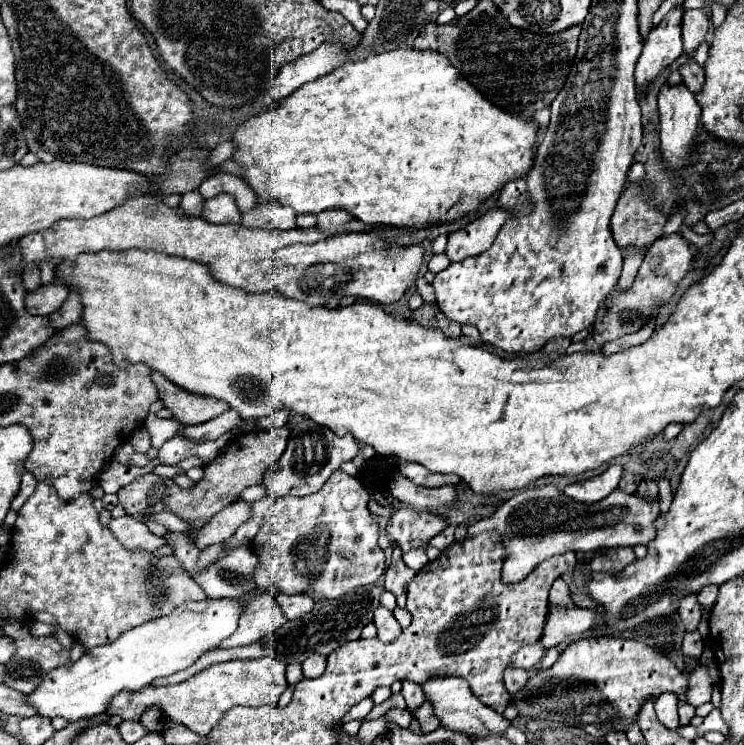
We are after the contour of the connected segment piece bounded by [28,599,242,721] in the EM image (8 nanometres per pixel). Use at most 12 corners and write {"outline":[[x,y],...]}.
{"outline":[[242,599],[188,601],[66,663],[28,695],[44,717],[104,713],[190,667]]}

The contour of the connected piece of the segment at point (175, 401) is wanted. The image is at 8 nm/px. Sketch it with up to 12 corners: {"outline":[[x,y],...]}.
{"outline":[[158,371],[152,381],[182,425],[200,425],[230,409],[226,401],[184,391]]}

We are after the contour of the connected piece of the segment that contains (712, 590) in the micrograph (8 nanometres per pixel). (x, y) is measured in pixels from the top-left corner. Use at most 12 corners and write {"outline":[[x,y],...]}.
{"outline":[[706,585],[698,591],[698,603],[710,609],[716,601],[718,585]]}

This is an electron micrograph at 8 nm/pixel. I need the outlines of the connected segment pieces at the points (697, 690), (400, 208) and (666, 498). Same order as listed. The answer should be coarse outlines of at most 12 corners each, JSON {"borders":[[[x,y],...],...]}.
{"borders":[[[698,663],[688,675],[686,699],[698,707],[710,701],[714,663]],[[434,51],[232,135],[258,203],[424,227],[534,161],[534,119]],[[658,479],[660,513],[666,513],[672,503],[668,479]]]}

